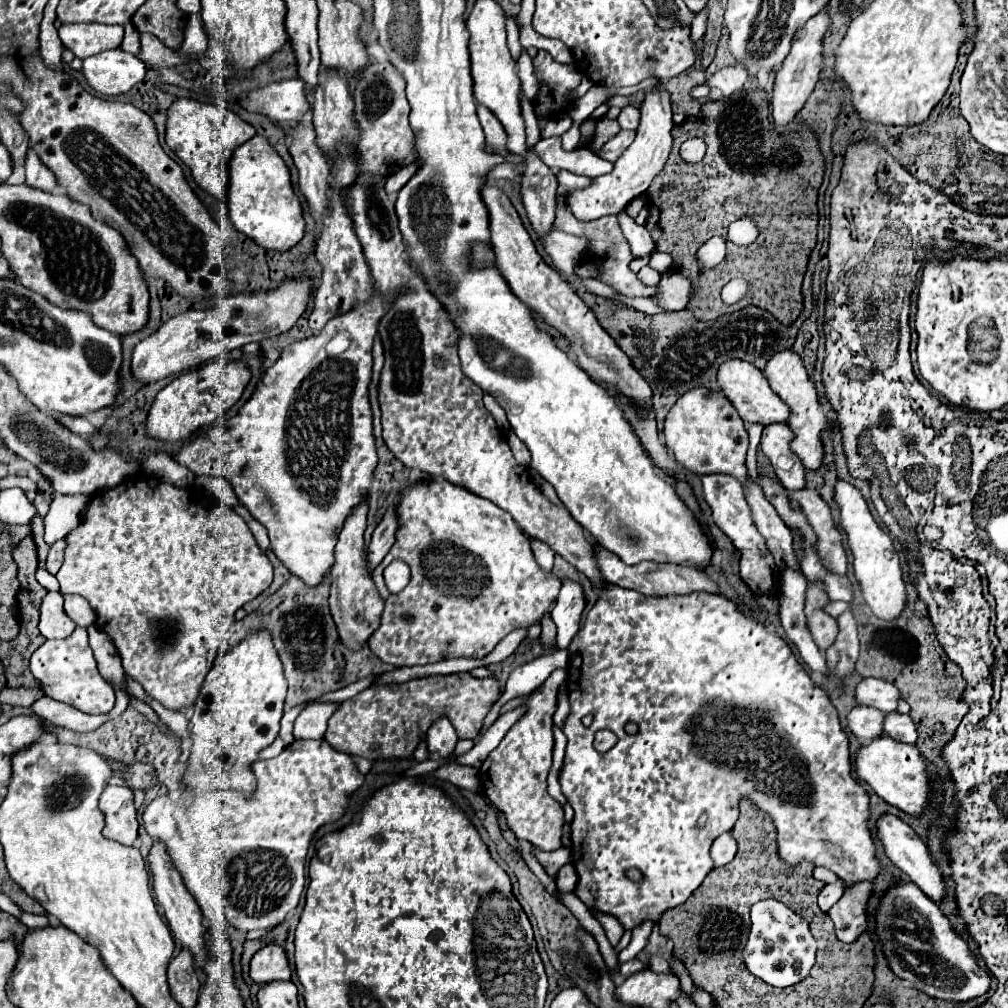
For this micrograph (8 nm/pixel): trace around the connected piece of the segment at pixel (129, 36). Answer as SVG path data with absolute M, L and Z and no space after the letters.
M127 22L127 24L123 25L123 28L125 28L125 38L123 38L121 48L123 48L125 52L137 54L137 52L139 52L139 32L135 30L132 22Z

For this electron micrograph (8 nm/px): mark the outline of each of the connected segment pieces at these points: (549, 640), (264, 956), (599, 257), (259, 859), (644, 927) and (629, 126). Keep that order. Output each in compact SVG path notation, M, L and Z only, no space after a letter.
M546 614L541 622L541 644L543 648L555 648L555 636L557 636L557 628L551 620L550 614Z
M267 944L251 958L251 980L259 986L275 980L289 980L291 968L285 950L277 944Z
M563 194L557 196L557 216L555 216L555 228L557 230L563 230L563 232L569 232L569 234L575 234L575 236L585 236L591 240L591 246L589 246L589 254L599 270L599 280L613 286L617 292L625 294L625 296L655 296L659 294L659 286L643 286L643 282L639 282L637 274L633 274L629 270L629 262L633 260L631 258L631 248L629 248L629 242L627 238L623 236L621 232L621 226L619 226L619 220L615 216L603 216L599 220L593 220L593 222L579 222L573 218L573 214L567 210L567 204L563 204Z
M295 740L293 744L289 744L277 758L271 758L271 760L259 760L253 764L253 774L257 776L257 790L253 794L253 798L245 800L241 794L235 794L235 792L215 792L215 794L209 794L207 798L213 800L213 804L201 804L201 802L193 802L193 806L189 808L189 814L195 818L195 834L199 836L199 844L197 844L197 862L201 860L209 860L209 858L215 858L219 856L219 860L225 860L227 864L227 892L225 892L225 914L227 914L227 920L229 924L233 924L237 930L243 930L243 932L249 932L249 930L263 930L263 928L271 928L271 926L277 926L285 920L285 916L299 904L299 898L301 898L301 892L303 892L303 886L305 886L305 856L309 852L309 844L315 836L315 832L325 826L325 824L331 824L331 822L337 822L347 806L349 806L349 798L355 790L361 788L363 784L363 774L357 770L357 764L355 760L349 756L349 754L343 754L343 752L337 752L335 748L331 748L325 740Z
M647 920L647 922L643 922L643 924L639 924L639 926L636 926L633 930L631 930L632 938L629 945L618 954L619 966L623 962L635 958L645 947L653 927L654 923Z
M625 106L617 120L619 120L623 130L637 130L637 126L639 126L639 110L635 106Z

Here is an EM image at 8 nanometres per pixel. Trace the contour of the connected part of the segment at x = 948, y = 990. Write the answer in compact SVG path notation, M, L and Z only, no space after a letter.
M911 882L893 886L881 900L877 912L877 936L883 942L891 970L933 998L967 1002L987 994L991 988L991 978L979 968L967 940L955 932L939 906Z

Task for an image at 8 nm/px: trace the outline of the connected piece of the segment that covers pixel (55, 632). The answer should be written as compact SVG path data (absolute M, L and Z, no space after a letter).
M59 591L48 592L43 598L39 630L47 640L67 638L75 630L75 622L63 610L63 596Z

